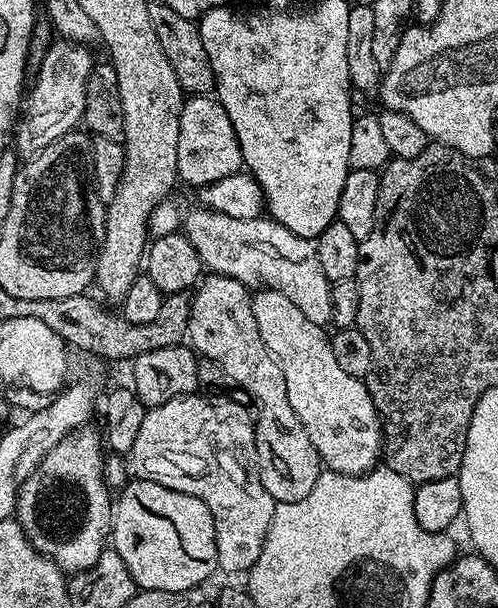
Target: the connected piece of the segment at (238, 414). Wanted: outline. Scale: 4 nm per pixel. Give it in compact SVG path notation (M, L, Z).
M192 394L190 396L178 396L169 402L165 402L156 408L147 408L145 418L141 422L141 430L137 430L137 438L133 441L133 450L125 460L125 467L132 477L136 480L152 480L161 486L169 486L169 490L177 490L189 494L193 498L201 498L205 506L209 506L209 514L213 514L215 523L215 559L220 569L224 568L227 572L246 573L257 562L257 558L263 549L263 543L269 532L269 522L273 522L273 510L276 501L265 490L263 481L259 479L259 455L255 449L255 422L252 413L247 413L248 409L244 405L236 402L234 399L228 400L210 400L207 396Z

